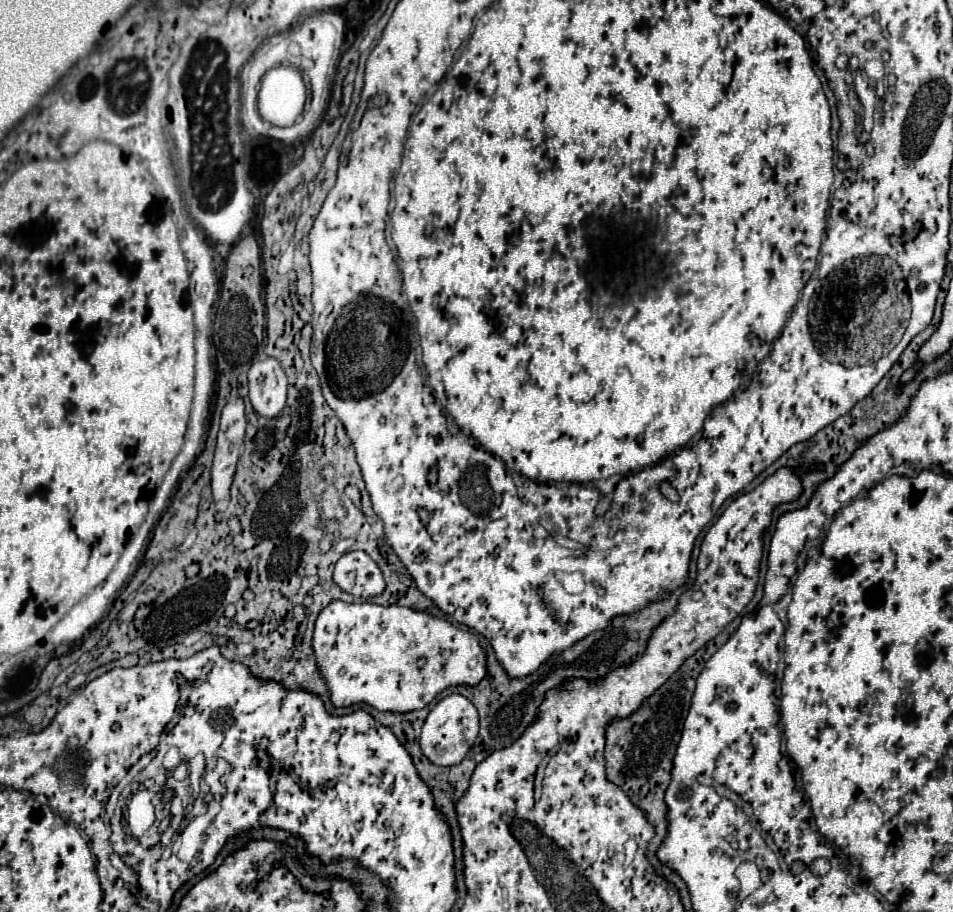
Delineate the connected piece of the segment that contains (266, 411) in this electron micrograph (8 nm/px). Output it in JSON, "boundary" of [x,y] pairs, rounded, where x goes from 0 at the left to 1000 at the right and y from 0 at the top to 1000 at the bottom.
{"boundary":[[[276,387],[268,393],[265,398],[268,400],[261,405],[259,410],[260,436],[265,448],[272,455],[276,455],[280,459],[286,459],[299,446],[302,425],[299,407],[297,407],[297,402],[291,394]]]}

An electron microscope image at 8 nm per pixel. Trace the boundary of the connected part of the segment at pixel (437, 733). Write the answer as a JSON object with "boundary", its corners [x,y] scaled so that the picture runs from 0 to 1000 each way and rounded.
{"boundary":[[[471,762],[463,766],[444,795],[440,807],[440,816],[444,828],[456,839],[480,839],[484,837],[484,819],[494,819],[503,803],[503,784],[498,773],[486,762]]]}

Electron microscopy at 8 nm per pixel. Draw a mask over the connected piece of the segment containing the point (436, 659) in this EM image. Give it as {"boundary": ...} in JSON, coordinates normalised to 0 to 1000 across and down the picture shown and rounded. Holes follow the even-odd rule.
{"boundary":[[[347,659],[331,681],[328,712],[337,740],[343,745],[347,771],[352,775],[381,769],[396,780],[427,782],[444,777],[469,753],[496,753],[511,742],[511,718],[496,694],[480,690],[471,681],[452,677],[446,670],[433,670],[419,663],[402,666],[393,661]],[[375,727],[379,727],[379,747],[375,747]]]}

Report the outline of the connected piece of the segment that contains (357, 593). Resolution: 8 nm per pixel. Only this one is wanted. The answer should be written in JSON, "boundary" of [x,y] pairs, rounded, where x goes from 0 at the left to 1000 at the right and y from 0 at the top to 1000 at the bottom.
{"boundary":[[[366,604],[354,617],[349,637],[370,655],[391,655],[402,650],[404,637],[396,617],[383,604]]]}

